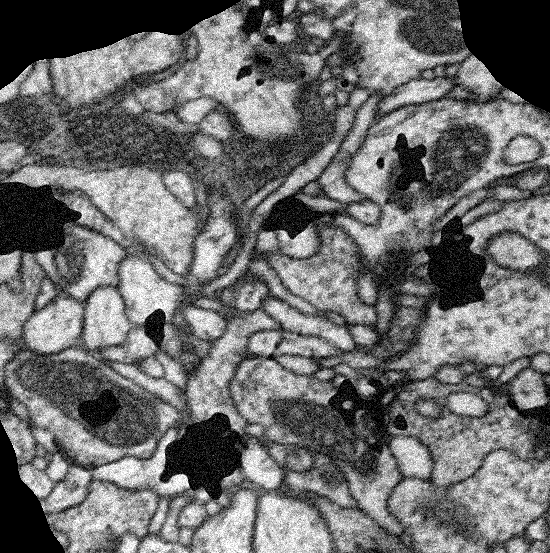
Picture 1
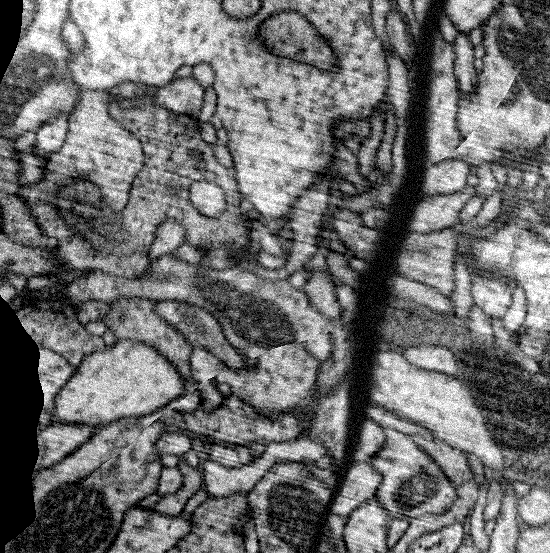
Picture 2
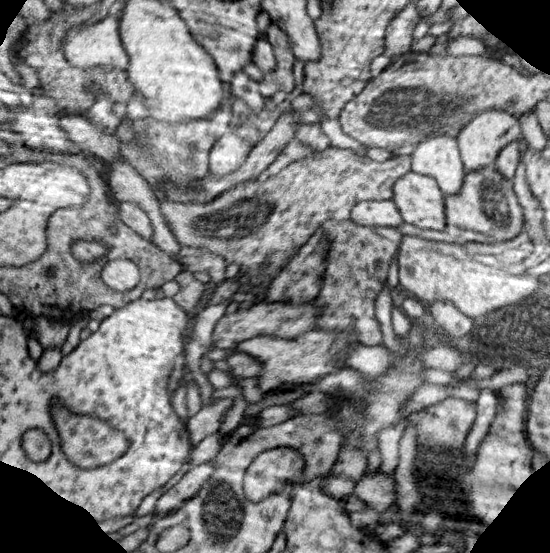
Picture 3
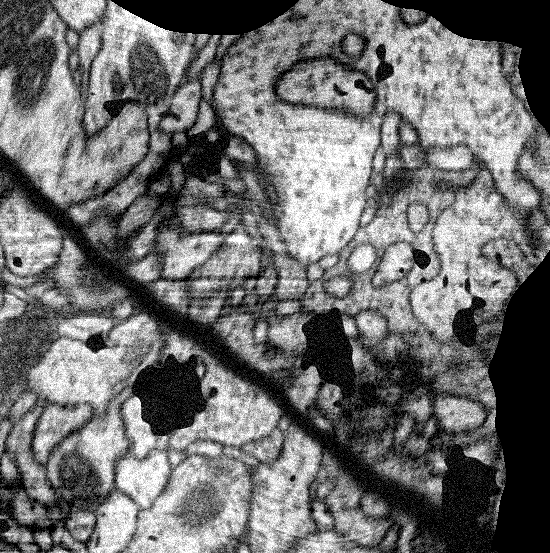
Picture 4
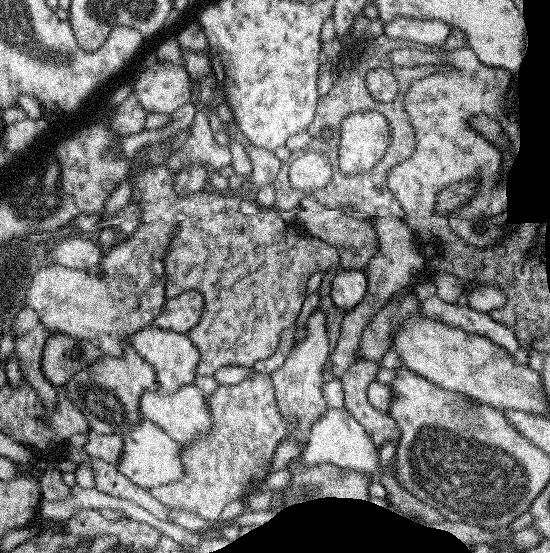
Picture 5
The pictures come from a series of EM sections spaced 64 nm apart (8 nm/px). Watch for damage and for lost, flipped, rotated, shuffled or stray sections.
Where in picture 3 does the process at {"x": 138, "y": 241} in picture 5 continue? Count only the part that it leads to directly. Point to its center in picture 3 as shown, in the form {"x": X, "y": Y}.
{"x": 424, "y": 268}

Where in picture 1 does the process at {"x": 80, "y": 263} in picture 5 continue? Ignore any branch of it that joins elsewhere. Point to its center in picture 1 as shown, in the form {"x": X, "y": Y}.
{"x": 179, "y": 184}

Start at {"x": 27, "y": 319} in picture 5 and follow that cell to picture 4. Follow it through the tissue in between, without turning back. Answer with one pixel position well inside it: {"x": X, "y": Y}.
{"x": 28, "y": 399}

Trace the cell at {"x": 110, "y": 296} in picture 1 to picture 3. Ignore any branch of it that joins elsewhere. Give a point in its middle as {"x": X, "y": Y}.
{"x": 437, "y": 157}

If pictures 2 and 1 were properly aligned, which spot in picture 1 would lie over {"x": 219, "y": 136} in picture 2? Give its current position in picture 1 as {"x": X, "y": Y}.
{"x": 480, "y": 376}

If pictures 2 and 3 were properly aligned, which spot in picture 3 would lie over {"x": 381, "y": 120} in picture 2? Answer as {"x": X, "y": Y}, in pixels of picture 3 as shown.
{"x": 198, "y": 425}

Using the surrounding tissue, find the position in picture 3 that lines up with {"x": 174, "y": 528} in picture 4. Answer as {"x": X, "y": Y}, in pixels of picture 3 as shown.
{"x": 432, "y": 95}

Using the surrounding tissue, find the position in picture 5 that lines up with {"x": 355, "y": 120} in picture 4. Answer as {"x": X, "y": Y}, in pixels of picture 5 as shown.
{"x": 303, "y": 0}

